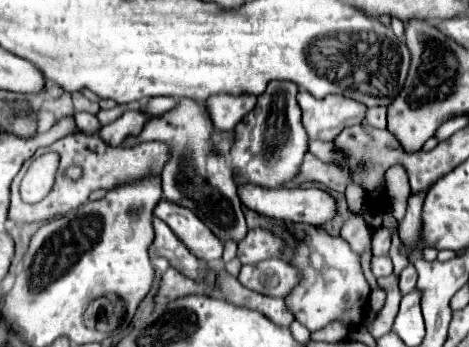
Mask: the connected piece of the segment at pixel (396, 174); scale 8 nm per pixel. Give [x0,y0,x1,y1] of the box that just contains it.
[386,166,410,222]

